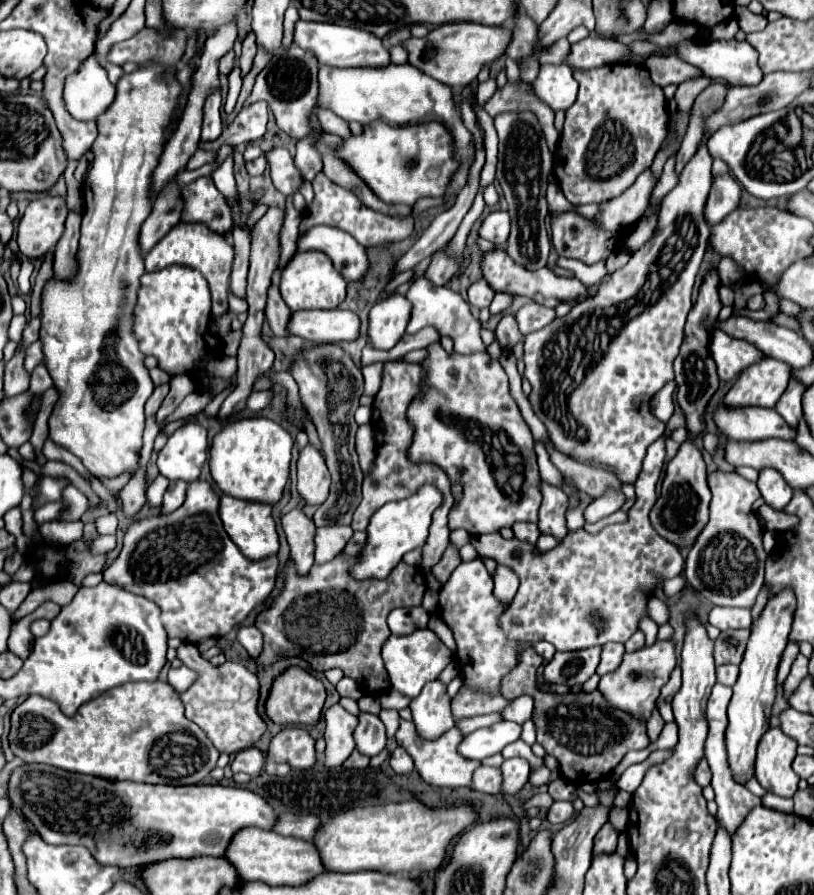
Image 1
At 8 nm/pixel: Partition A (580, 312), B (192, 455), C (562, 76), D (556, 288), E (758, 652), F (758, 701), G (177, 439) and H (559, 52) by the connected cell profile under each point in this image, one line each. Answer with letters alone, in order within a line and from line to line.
A
B G
C
D
E F
H

